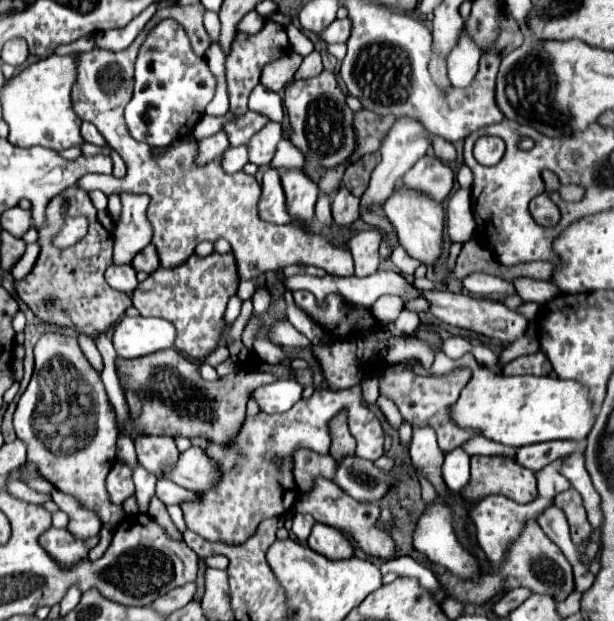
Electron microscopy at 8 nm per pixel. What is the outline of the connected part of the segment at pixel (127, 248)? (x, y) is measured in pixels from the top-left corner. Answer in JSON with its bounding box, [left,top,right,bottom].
[113,193,151,265]

